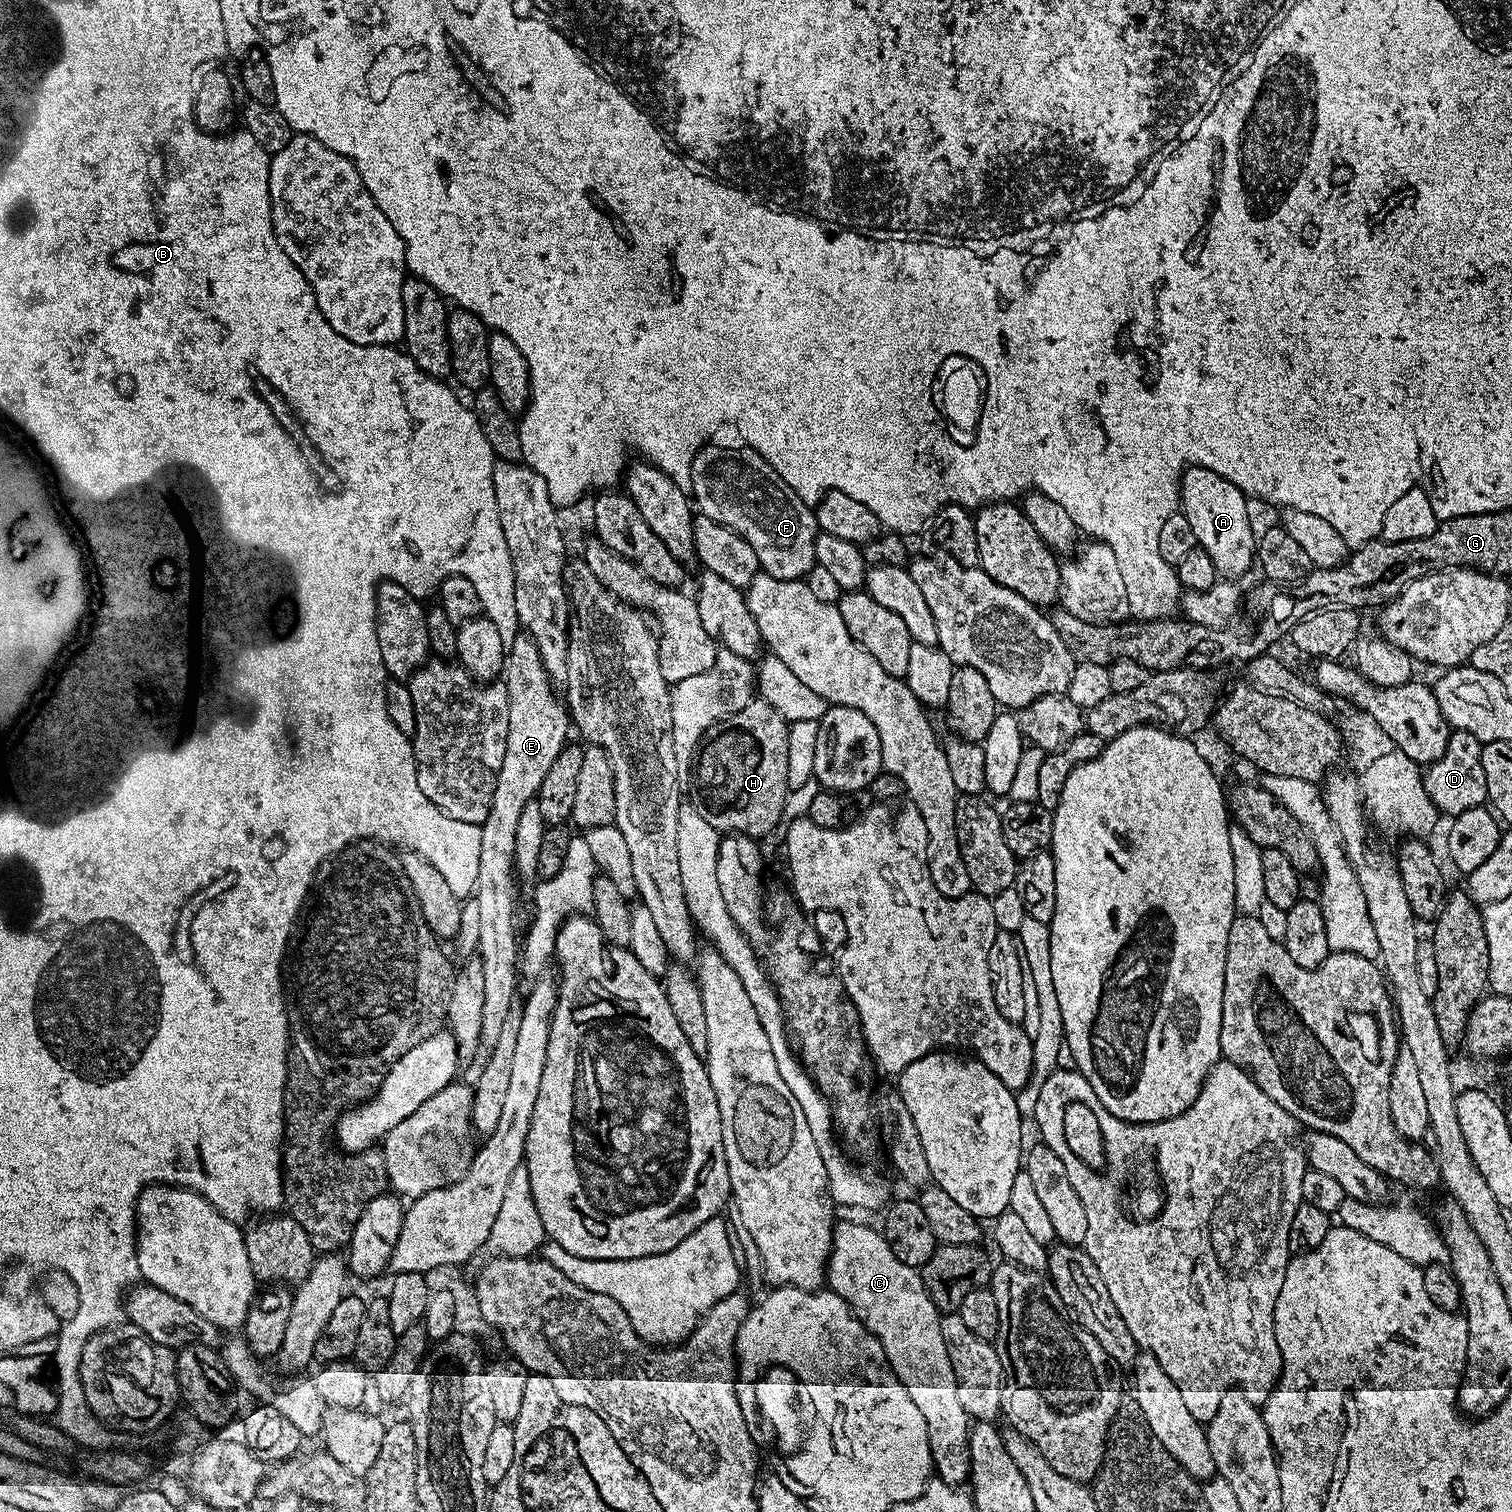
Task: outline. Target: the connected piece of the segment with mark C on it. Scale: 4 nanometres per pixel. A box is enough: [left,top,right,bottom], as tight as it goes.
[826,1220,970,1485]

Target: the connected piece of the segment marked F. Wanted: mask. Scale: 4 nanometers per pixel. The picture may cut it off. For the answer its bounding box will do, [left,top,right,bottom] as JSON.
[690,446,818,580]

